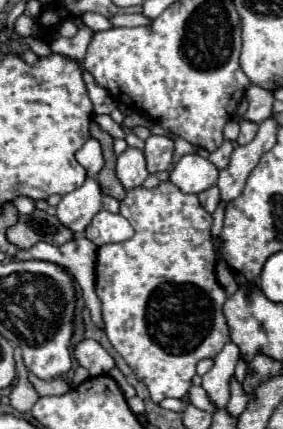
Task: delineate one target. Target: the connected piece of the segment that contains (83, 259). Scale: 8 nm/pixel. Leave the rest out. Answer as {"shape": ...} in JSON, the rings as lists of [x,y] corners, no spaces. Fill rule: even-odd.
{"shape":[[[74,238],[62,246],[52,246],[46,242],[40,242],[32,246],[30,250],[20,250],[16,254],[18,260],[46,260],[64,266],[80,284],[84,292],[86,306],[92,312],[92,320],[98,328],[102,328],[102,316],[100,316],[100,300],[94,292],[94,268],[96,268],[96,244],[92,244],[86,238]]]}

